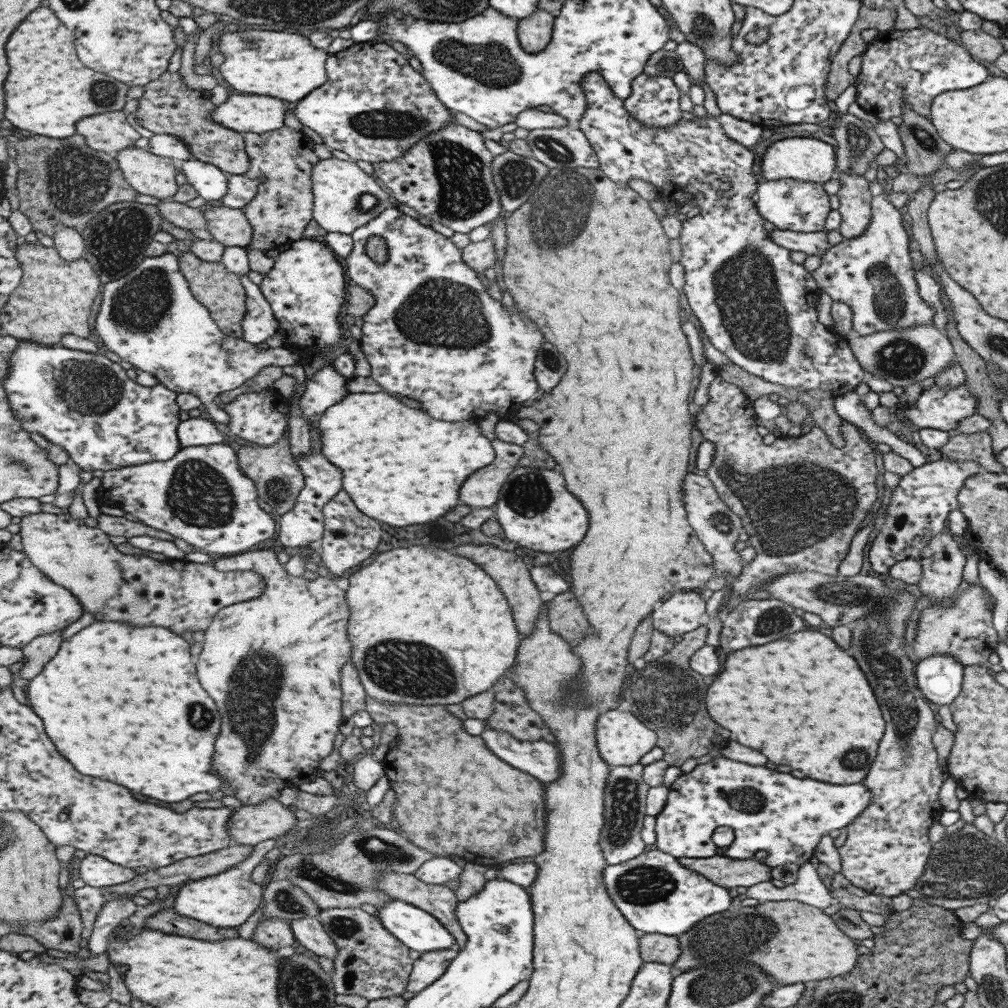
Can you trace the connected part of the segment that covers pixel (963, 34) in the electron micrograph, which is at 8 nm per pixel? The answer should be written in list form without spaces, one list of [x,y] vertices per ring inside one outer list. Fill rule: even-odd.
[[[981,28],[960,30],[959,42],[972,57],[985,65],[995,62],[1004,53],[999,39],[981,31]]]

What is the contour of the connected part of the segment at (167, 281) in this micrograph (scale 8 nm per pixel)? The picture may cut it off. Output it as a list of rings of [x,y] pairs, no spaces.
[[[169,252],[145,257],[135,270],[106,284],[94,330],[127,366],[149,372],[160,385],[176,394],[196,396],[210,419],[224,425],[228,416],[213,403],[215,396],[237,388],[264,366],[305,362],[283,346],[255,349],[255,344],[221,332],[206,308],[193,298],[178,269],[178,258]]]

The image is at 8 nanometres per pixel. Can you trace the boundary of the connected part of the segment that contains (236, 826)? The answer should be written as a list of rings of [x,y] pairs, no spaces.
[[[265,799],[259,805],[234,808],[228,820],[228,833],[233,843],[254,846],[283,836],[297,821],[293,811],[276,799]]]

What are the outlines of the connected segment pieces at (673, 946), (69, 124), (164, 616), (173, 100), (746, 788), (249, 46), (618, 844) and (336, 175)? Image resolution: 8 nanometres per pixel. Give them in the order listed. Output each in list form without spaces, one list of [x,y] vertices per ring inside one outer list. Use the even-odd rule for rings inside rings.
[[[643,934],[638,939],[638,951],[643,963],[655,962],[670,965],[679,956],[677,937],[661,934]]]
[[[47,4],[32,14],[17,28],[13,40],[5,44],[9,62],[9,76],[3,84],[7,100],[5,119],[30,134],[64,139],[77,133],[81,119],[123,110],[131,86],[83,66],[75,50],[75,34]]]
[[[40,512],[34,515],[24,516],[20,520],[20,536],[22,547],[24,548],[24,553],[29,556],[33,561],[33,564],[37,565],[53,582],[68,588],[83,604],[83,607],[88,612],[95,614],[97,620],[123,620],[123,622],[133,622],[133,624],[141,624],[141,626],[157,626],[161,624],[163,628],[168,628],[177,632],[177,634],[182,635],[184,632],[195,632],[199,630],[204,632],[208,628],[209,623],[212,621],[213,615],[220,611],[223,607],[228,607],[229,604],[235,604],[236,602],[243,602],[246,600],[251,600],[252,598],[257,598],[261,596],[262,590],[264,589],[264,582],[261,575],[258,575],[253,571],[218,571],[213,568],[212,562],[207,563],[193,563],[184,560],[175,559],[165,559],[163,561],[157,561],[143,555],[127,555],[119,552],[115,548],[115,544],[111,543],[109,540],[109,534],[104,530],[97,527],[89,527],[85,525],[83,519],[75,519],[71,517],[69,513],[67,514],[51,514],[47,512]]]
[[[177,71],[164,72],[144,87],[145,94],[138,99],[138,109],[134,112],[134,118],[140,120],[145,130],[150,130],[154,135],[176,136],[188,145],[193,159],[212,164],[226,174],[243,175],[248,169],[248,158],[244,151],[242,134],[210,119],[214,105],[209,101],[210,94],[207,90],[191,90],[183,84]]]
[[[722,756],[713,757],[711,761],[695,765],[694,769],[689,773],[681,772],[669,786],[665,806],[654,816],[655,842],[652,847],[676,859],[707,858],[721,855],[737,860],[751,860],[754,858],[755,852],[763,850],[763,852],[767,852],[767,854],[765,854],[765,858],[759,861],[762,861],[765,866],[771,866],[772,868],[781,866],[781,864],[785,864],[785,862],[793,862],[793,864],[802,865],[803,863],[809,862],[811,856],[813,856],[815,845],[819,842],[821,836],[829,834],[831,830],[837,830],[838,828],[843,828],[843,826],[848,825],[853,818],[859,816],[859,813],[863,809],[867,808],[869,800],[871,800],[869,789],[865,788],[860,782],[857,784],[829,784],[807,777],[796,778],[791,774],[773,772],[773,770],[769,770],[769,768],[763,768],[763,766],[751,766],[750,764],[743,764],[742,762],[729,760]],[[717,826],[729,826],[733,831],[733,840],[728,847],[719,848],[711,841],[711,834],[713,834],[713,830],[715,830]]]
[[[253,29],[223,31],[216,38],[216,44],[224,58],[216,68],[221,78],[239,92],[272,96],[294,104],[325,82],[324,64],[329,54],[322,48],[313,48],[308,37],[300,33]]]
[[[641,763],[631,766],[611,767],[606,778],[603,790],[603,826],[600,830],[599,846],[607,865],[614,865],[630,858],[635,858],[639,853],[647,850],[647,846],[640,837],[646,793],[648,786],[642,779]]]
[[[335,157],[319,159],[310,170],[312,196],[312,220],[327,233],[350,235],[354,228],[369,223],[385,208],[396,202],[371,173],[364,173],[353,160]]]

